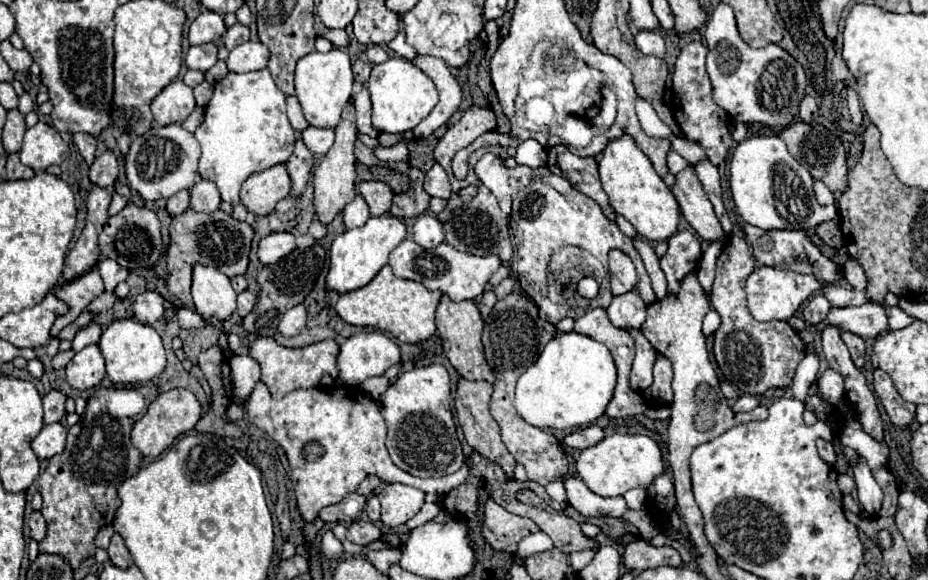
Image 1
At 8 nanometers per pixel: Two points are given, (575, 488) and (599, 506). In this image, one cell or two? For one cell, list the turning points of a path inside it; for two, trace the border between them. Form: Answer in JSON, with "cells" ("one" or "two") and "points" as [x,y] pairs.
{"cells":"one","points":[[582,502]]}

